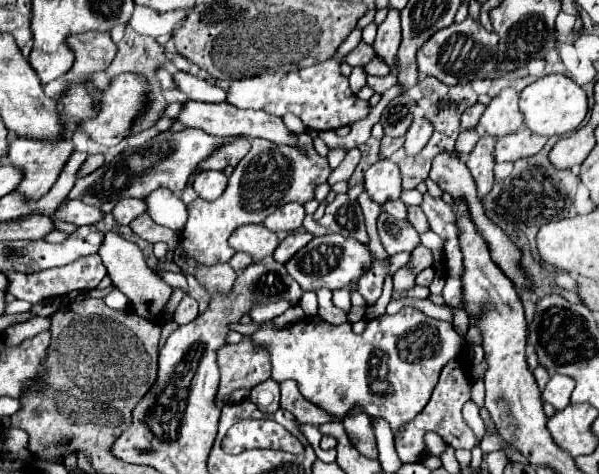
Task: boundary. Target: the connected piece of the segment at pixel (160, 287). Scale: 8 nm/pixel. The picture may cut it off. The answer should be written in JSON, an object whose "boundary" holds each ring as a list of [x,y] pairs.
{"boundary":[[[107,232],[105,242],[99,250],[99,256],[101,256],[113,284],[131,300],[133,312],[137,312],[153,322],[159,322],[161,314],[165,312],[165,304],[171,296],[171,286],[167,282],[163,282],[159,276],[155,276],[153,270],[145,264],[145,258],[143,258],[143,252],[139,250],[139,246],[121,238],[117,232]]]}

